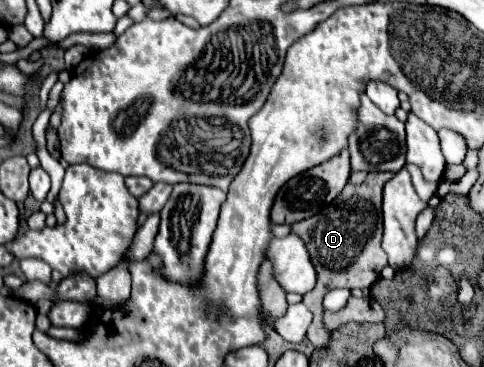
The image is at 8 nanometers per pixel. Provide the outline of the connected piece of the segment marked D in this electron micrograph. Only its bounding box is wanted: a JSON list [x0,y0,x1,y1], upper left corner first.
[292,173,394,313]

